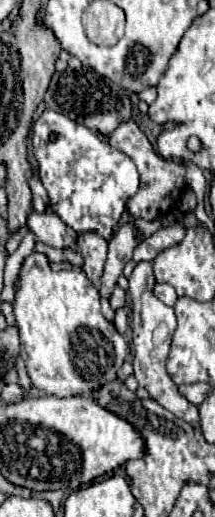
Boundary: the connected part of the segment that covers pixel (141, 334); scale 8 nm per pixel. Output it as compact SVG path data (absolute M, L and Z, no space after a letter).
M139 261L129 277L129 295L131 295L131 305L133 305L133 369L135 377L139 381L139 387L145 387L149 395L163 405L167 411L171 411L175 417L191 423L193 427L199 427L199 409L197 405L189 403L173 383L173 379L167 375L165 361L169 353L169 343L171 335L175 331L175 311L173 307L167 307L163 301L159 301L151 287L155 285L153 277L153 267L151 261Z

